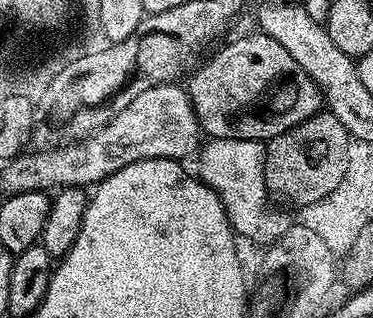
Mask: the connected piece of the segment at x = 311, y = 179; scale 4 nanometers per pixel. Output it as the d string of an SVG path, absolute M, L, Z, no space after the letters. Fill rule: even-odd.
M330 111L317 112L309 119L297 123L297 127L277 135L265 145L267 154L263 166L268 194L275 196L276 193L277 196L284 197L289 204L295 207L302 207L323 199L341 183L342 176L345 175L351 142L352 138L347 136L345 127L341 127L341 119L337 119Z

